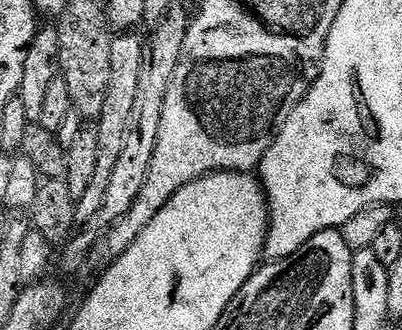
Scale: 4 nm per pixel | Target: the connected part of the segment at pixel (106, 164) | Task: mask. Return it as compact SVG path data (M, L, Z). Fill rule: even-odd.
M123 33L116 36L111 47L111 85L107 89L107 98L103 101L103 110L97 120L97 166L85 195L76 200L75 222L78 226L88 226L100 205L105 200L107 187L110 185L111 173L115 163L123 151L123 142L126 137L127 123L130 120L132 106L135 105L136 88L139 86L139 72L142 68L142 38L133 33Z

